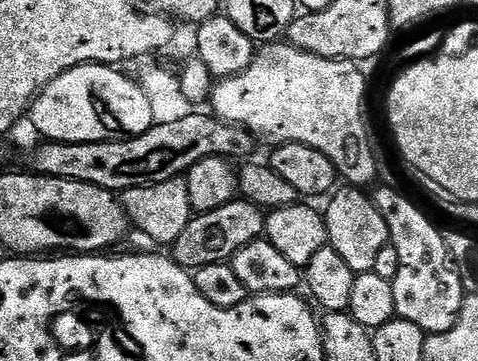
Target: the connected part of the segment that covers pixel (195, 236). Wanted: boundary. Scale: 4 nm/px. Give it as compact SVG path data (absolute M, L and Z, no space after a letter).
M243 199L226 203L226 207L218 207L218 211L195 214L192 221L186 223L186 231L170 246L170 256L189 271L210 267L210 263L231 262L232 256L246 247L246 243L254 243L265 236L265 220L265 210Z

